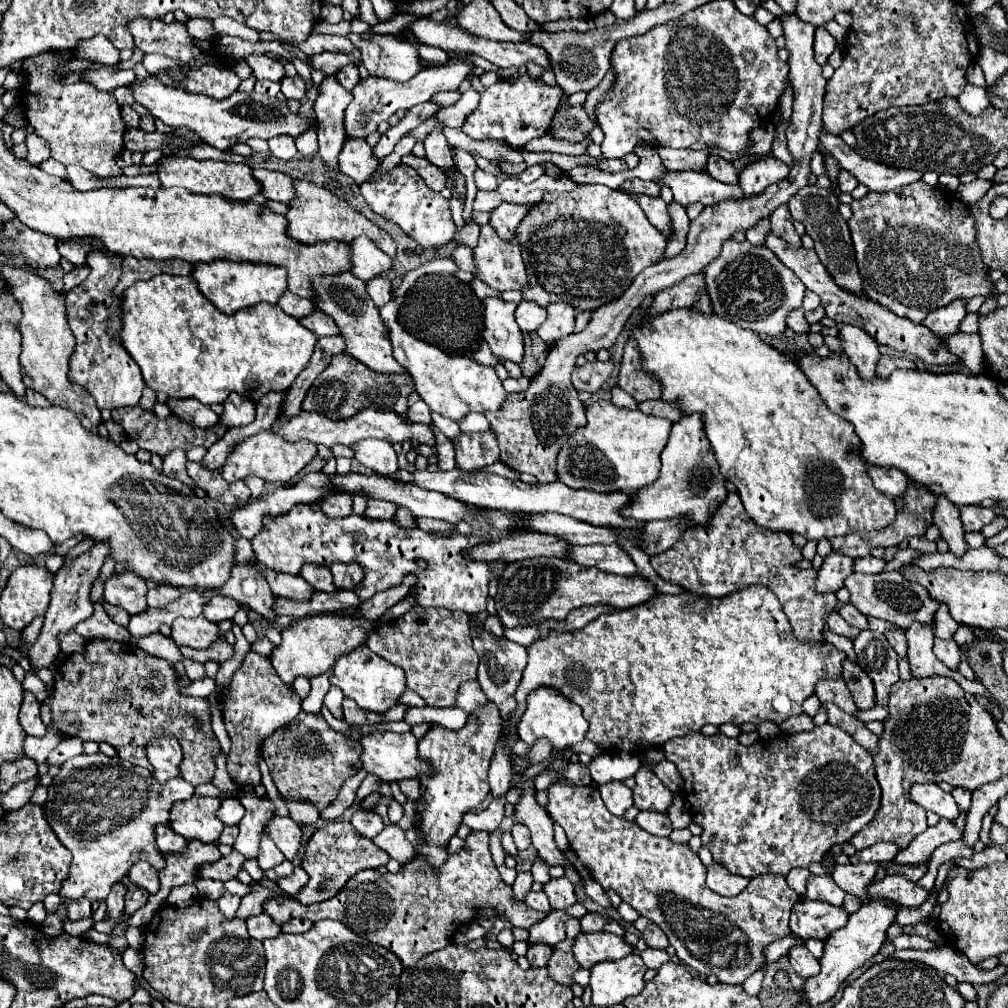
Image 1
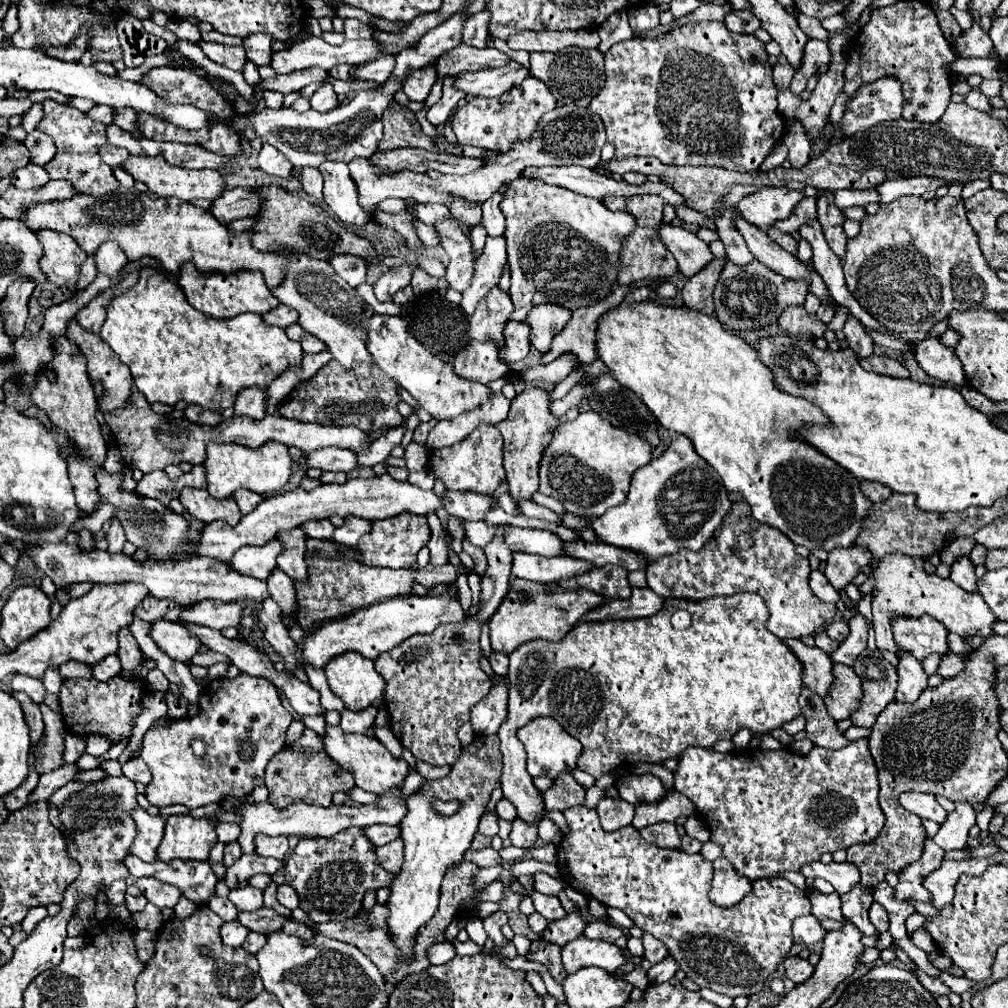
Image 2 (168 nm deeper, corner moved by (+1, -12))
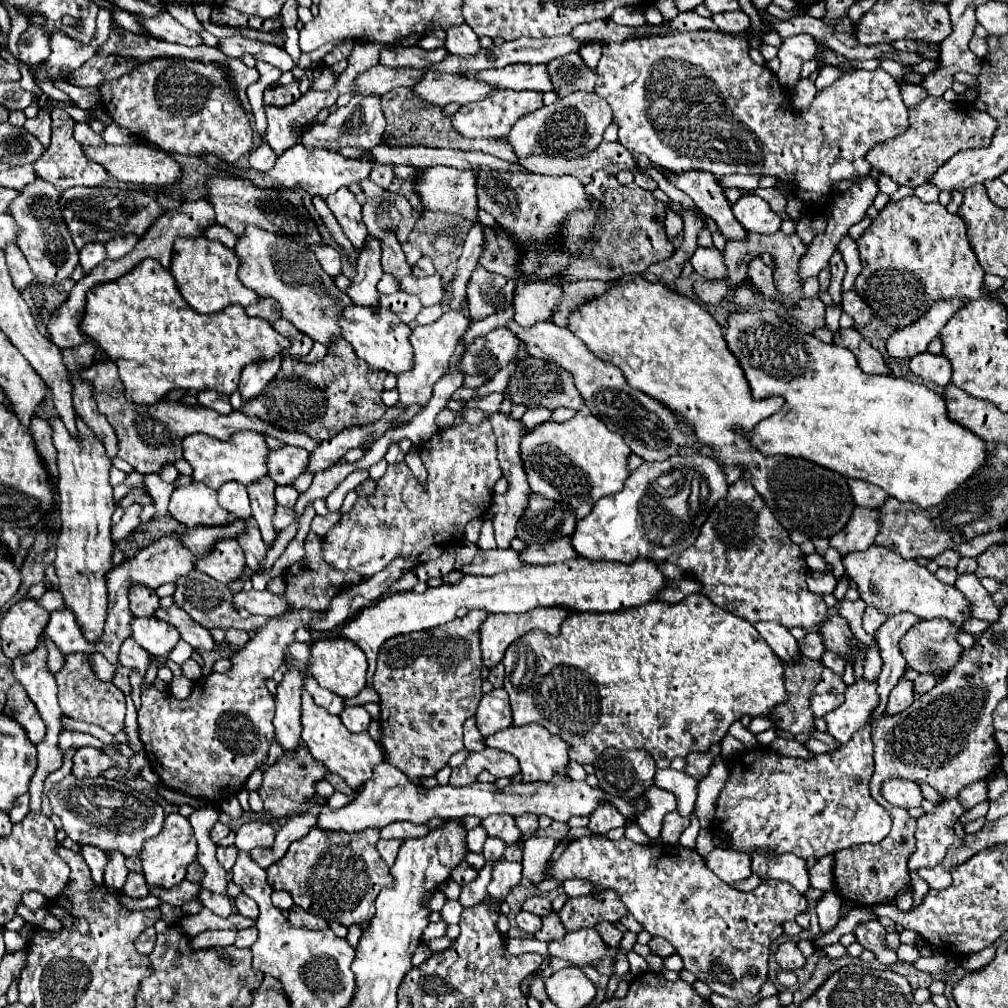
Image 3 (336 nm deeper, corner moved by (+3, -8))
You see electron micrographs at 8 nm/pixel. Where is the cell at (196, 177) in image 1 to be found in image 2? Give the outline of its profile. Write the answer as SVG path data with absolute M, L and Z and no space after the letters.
M130 155L128 163L122 169L126 169L134 179L146 183L148 189L152 193L156 193L158 197L178 197L182 201L194 201L194 199L216 201L226 191L226 183L224 183L224 177L220 175L220 171L216 171L216 169L200 169L200 171L196 171L196 169L176 167L176 165L166 163L160 155L156 155L156 157Z

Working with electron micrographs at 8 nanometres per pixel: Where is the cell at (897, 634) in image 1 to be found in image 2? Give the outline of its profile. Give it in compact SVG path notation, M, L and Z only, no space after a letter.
M892 553L874 563L874 599L872 599L872 615L874 615L874 631L876 631L876 647L882 651L898 653L892 629L890 629L890 617L892 615L912 615L922 617L930 615L938 619L950 633L960 633L962 637L990 637L994 635L994 623L996 615L992 615L990 607L984 603L984 597L978 591L962 591L952 579L942 579L938 575L930 575L922 569L920 561Z

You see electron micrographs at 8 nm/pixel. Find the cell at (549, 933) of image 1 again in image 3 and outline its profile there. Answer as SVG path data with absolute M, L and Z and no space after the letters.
M598 891L598 893L606 893L606 899L596 895L584 895L566 901L566 905L560 909L560 919L566 931L574 931L584 925L596 925L600 921L620 923L620 919L628 913L620 895L616 891Z

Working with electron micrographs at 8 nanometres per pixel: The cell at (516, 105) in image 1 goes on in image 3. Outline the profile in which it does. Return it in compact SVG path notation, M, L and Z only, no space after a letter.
M496 89L490 97L476 101L476 103L466 103L462 105L454 115L452 123L454 127L466 135L466 137L498 137L506 139L514 123L530 113L542 107L542 93L540 91L506 91L506 89Z

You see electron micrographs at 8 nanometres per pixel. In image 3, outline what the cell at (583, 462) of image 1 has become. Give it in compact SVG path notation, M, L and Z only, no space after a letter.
M582 407L564 423L546 421L528 431L520 441L520 455L530 489L538 495L546 495L546 499L558 499L572 507L580 507L584 501L596 503L604 495L618 493L630 475L630 449L622 443L622 437L608 431L608 427L598 421L588 407Z

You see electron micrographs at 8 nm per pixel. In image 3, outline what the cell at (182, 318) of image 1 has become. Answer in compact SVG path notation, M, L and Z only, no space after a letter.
M150 257L138 263L138 267L134 267L128 275L122 275L110 283L100 283L86 293L80 329L108 355L110 361L116 363L120 381L126 389L126 399L138 405L152 405L178 387L196 391L216 389L232 395L232 391L238 389L240 373L246 365L272 359L272 355L280 355L286 347L290 347L290 341L274 331L268 321L248 317L240 305L230 305L224 311L210 315L196 313L182 299L172 273Z

